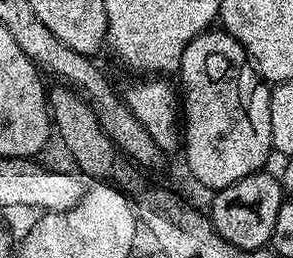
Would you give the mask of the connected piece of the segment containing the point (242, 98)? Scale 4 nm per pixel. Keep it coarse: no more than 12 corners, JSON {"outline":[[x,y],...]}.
{"outline":[[222,30],[179,63],[181,152],[233,186],[272,155],[271,88]]}

